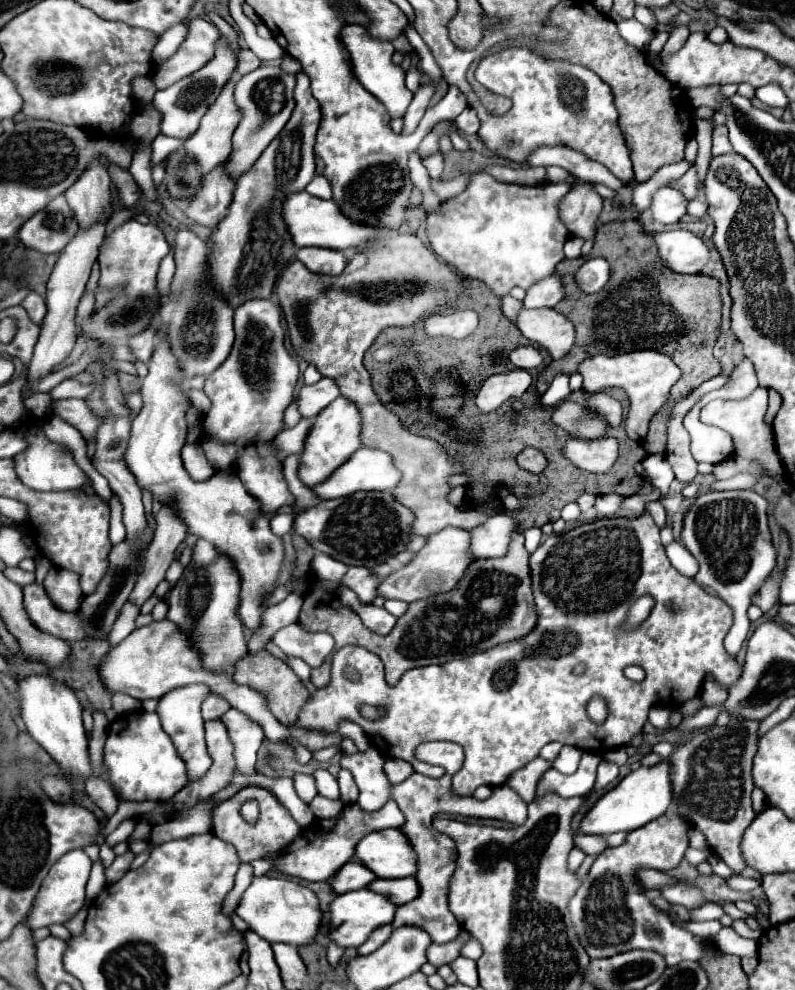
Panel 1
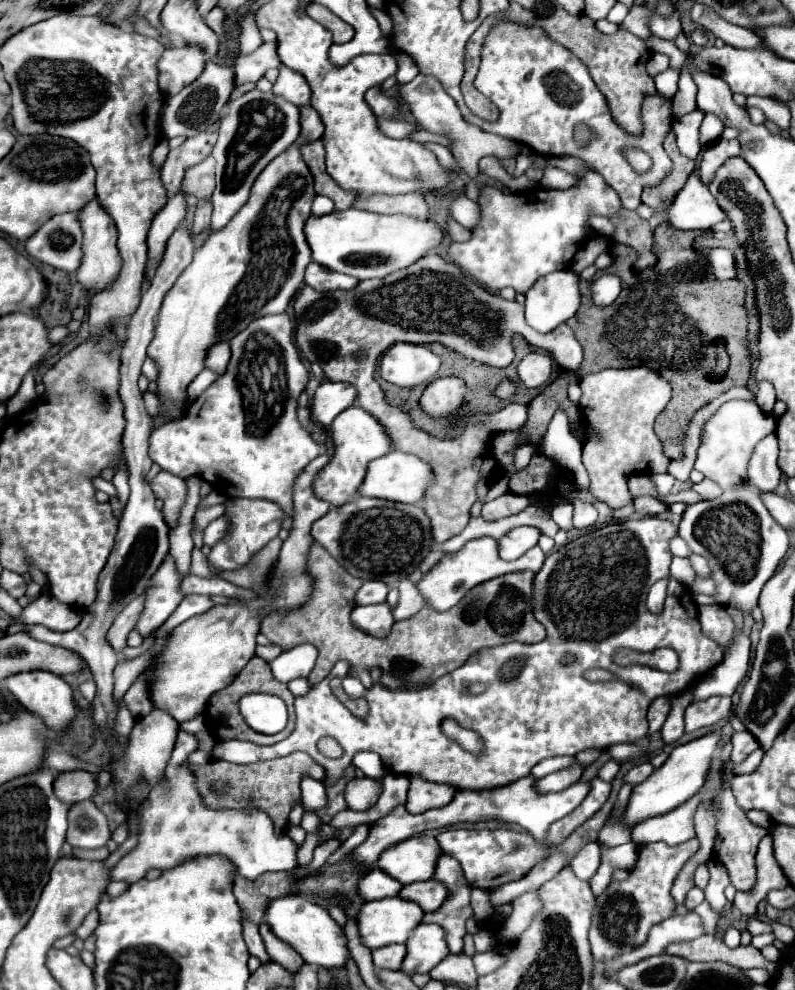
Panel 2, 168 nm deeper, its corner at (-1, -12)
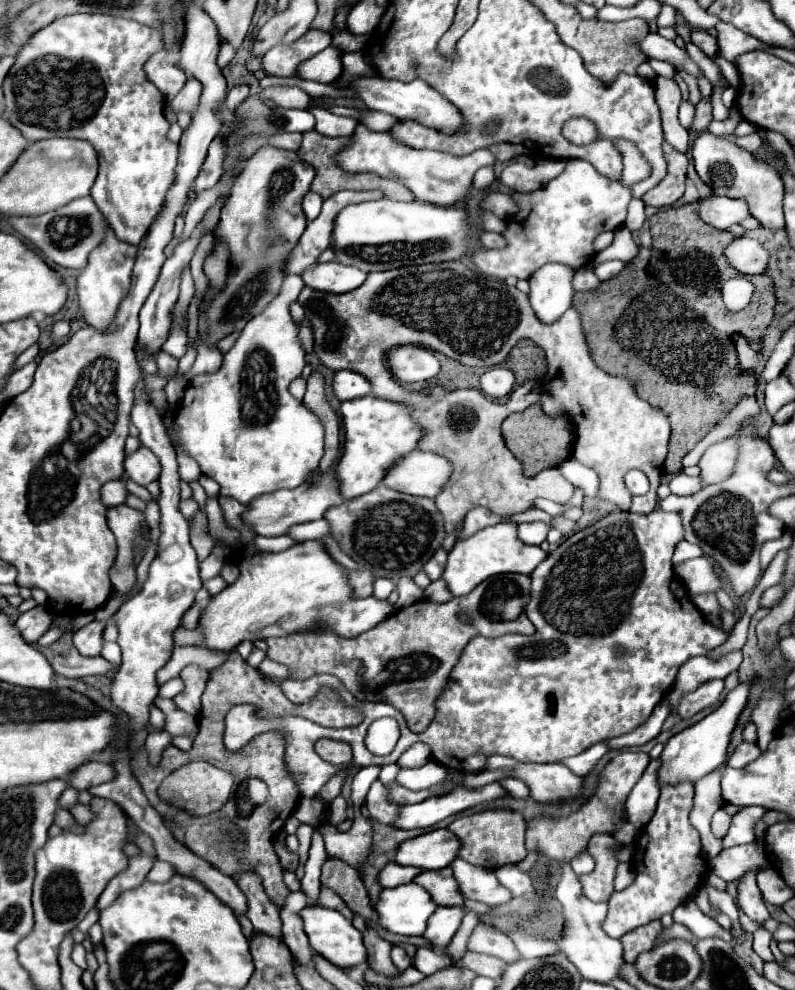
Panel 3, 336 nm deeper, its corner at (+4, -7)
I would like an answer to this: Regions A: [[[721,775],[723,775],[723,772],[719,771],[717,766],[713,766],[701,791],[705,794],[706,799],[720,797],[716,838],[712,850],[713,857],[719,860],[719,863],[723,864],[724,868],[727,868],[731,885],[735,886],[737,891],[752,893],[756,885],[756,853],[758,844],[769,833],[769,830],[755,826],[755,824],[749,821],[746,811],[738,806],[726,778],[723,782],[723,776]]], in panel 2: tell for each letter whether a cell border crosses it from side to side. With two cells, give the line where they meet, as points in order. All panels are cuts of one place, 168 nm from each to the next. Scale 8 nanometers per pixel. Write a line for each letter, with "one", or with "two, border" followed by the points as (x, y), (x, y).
A: one

